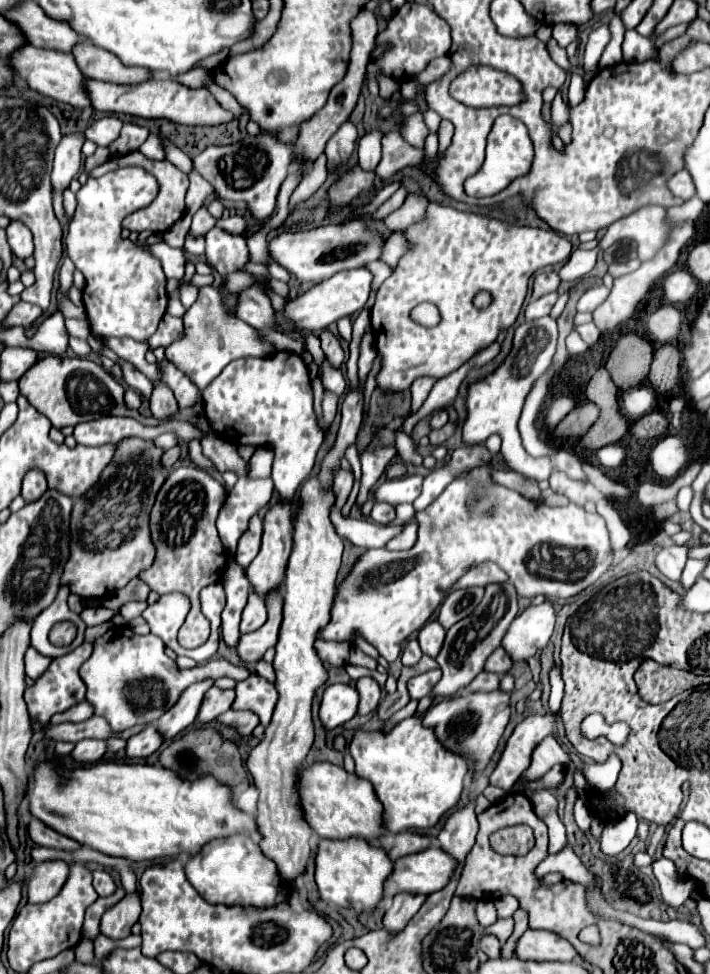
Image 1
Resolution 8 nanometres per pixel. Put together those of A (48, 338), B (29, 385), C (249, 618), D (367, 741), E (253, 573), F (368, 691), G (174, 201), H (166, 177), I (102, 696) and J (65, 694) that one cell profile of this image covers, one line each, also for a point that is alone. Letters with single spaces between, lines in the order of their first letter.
A
B
C
D
E
F
G H
I
J

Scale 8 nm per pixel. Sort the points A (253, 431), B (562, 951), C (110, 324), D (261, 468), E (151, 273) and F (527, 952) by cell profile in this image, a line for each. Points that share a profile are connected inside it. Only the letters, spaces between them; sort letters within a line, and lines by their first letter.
A
B F
C E
D

